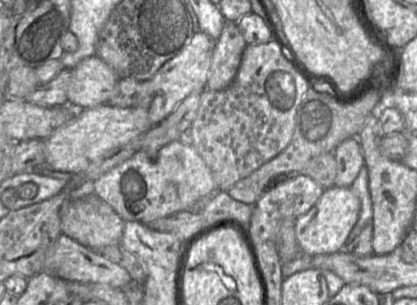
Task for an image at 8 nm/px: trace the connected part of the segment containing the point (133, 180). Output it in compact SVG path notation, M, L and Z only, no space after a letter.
M176 140L162 146L156 160L151 160L145 151L136 152L94 180L94 191L124 221L146 224L203 205L217 191L217 185L195 147L189 141Z

